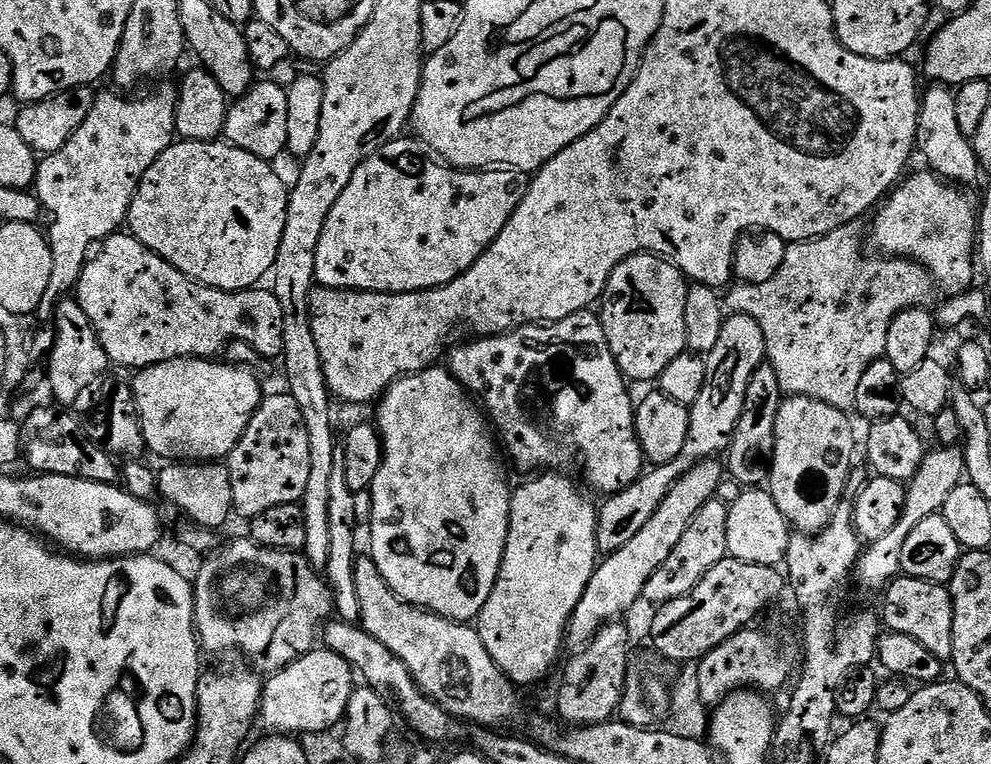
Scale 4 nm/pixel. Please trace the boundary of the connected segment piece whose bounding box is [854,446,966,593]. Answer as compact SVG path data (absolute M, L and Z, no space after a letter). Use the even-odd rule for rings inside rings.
M944 446L939 450L941 452L929 451L924 457L922 466L918 466L918 474L914 474L914 478L907 481L904 512L898 518L898 523L891 528L890 534L871 541L861 551L854 576L858 584L860 580L862 587L879 593L881 590L887 589L888 585L901 575L902 542L906 542L906 538L910 538L910 533L914 531L914 526L918 526L918 522L937 515L943 509L946 498L950 498L950 490L954 490L954 486L958 486L965 479L963 451L956 446Z

